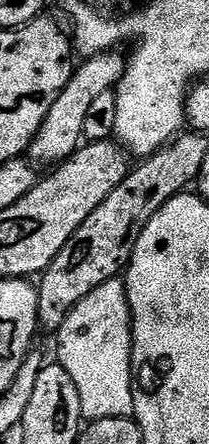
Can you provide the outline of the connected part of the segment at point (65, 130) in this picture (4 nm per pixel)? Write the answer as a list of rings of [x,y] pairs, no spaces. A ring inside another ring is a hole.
[[[113,49],[107,50],[104,54],[91,54],[75,65],[68,84],[60,92],[56,104],[48,108],[48,116],[44,116],[44,124],[40,124],[36,136],[30,141],[28,154],[35,163],[43,162],[44,165],[53,167],[55,164],[65,162],[78,151],[79,146],[83,145],[82,133],[88,108],[100,97],[100,92],[114,90],[126,71],[127,55],[118,53],[122,52]]]

